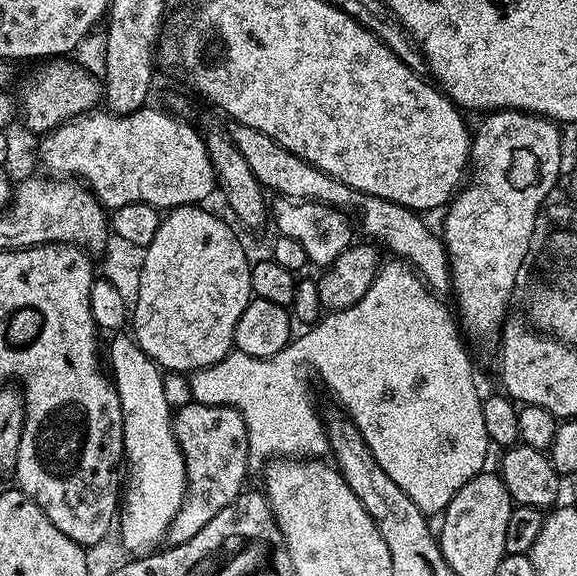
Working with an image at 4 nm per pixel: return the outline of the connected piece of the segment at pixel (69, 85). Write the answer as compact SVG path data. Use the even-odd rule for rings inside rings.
M51 60L40 70L35 70L23 83L20 81L17 93L17 110L21 122L35 133L35 136L49 134L63 122L69 122L81 114L94 111L101 102L101 82L83 66L74 66L71 60Z

